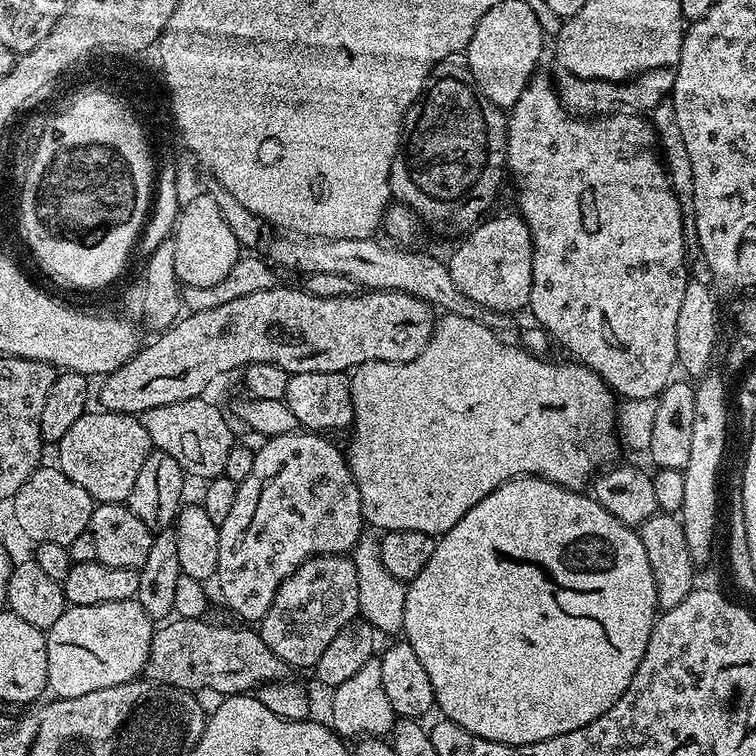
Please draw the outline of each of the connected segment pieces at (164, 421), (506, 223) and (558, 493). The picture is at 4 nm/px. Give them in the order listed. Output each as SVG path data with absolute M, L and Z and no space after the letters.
M208 398L174 402L170 406L154 406L154 410L139 413L139 418L146 434L150 434L153 449L170 454L170 458L174 458L174 462L178 462L180 469L189 477L197 476L200 482L207 482L214 479L215 476L224 475L226 458L229 457L230 450L234 445L232 428L228 425L227 418L220 413L219 406L211 404Z
M518 214L495 216L477 224L459 241L461 244L453 250L452 257L447 257L450 278L454 278L468 301L479 308L505 314L525 311L532 289L532 235Z
M536 476L507 480L498 486L498 490L482 498L482 502L471 508L449 532L437 539L430 562L422 566L422 574L407 581L402 636L407 644L414 646L414 654L418 654L426 675L430 677L435 707L444 711L441 712L443 719L452 720L483 740L493 740L499 744L533 744L558 734L570 734L570 730L578 730L594 722L594 718L606 714L606 710L610 710L610 706L622 698L626 686L630 686L630 678L634 678L634 670L638 670L638 662L642 662L642 654L646 654L646 642L650 642L658 615L654 570L650 570L646 546L642 546L639 531L635 527L614 518L610 510L606 510L591 495L584 494L583 491L563 488Z

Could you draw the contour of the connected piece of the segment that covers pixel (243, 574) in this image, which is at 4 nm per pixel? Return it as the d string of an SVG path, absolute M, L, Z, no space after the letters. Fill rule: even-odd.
M284 430L278 436L267 437L261 443L264 445L255 449L250 476L238 485L230 515L226 522L219 524L218 566L214 584L220 587L220 596L228 603L229 610L241 616L244 622L261 621L270 610L279 587L308 559L351 553L366 532L362 498L341 445L339 448L331 444L327 435L318 432L295 431Z

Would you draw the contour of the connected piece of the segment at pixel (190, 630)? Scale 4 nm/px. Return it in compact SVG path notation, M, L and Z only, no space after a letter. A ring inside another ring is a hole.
M172 618L160 626L165 626L165 628L157 627L155 629L146 669L147 675L153 681L169 684L193 694L198 690L218 690L218 694L222 694L225 698L236 698L241 694L248 694L259 689L261 684L282 680L289 675L289 665L284 664L282 658L278 658L278 654L274 654L274 650L270 650L269 646L266 646L259 631L252 629L251 632L248 629L251 627L248 626L231 628L228 624L207 624L206 621L207 619L204 618L198 620Z

